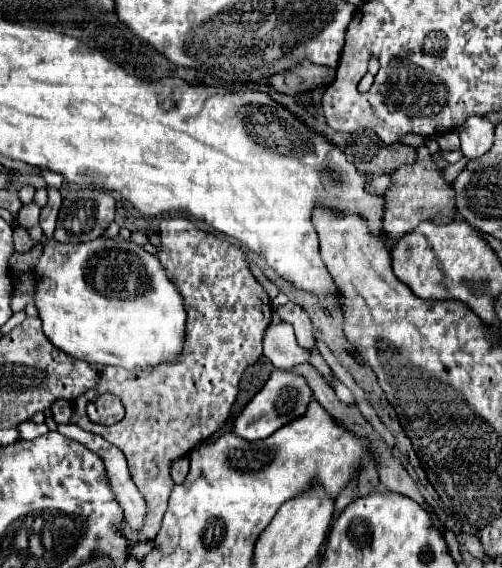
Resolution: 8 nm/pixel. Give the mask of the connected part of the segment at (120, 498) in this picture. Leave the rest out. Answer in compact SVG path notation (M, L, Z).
M64 424L62 434L88 446L88 450L92 450L94 454L98 454L102 458L108 484L112 488L114 500L124 510L126 522L130 522L130 526L140 526L142 518L146 516L146 502L142 502L142 496L138 494L138 488L134 486L134 482L130 478L124 454L110 442L106 442L106 440L98 438L96 434L90 434L74 424Z

